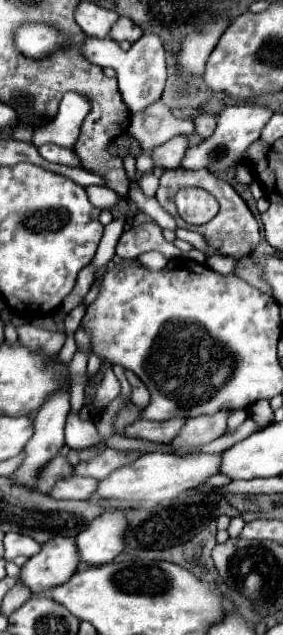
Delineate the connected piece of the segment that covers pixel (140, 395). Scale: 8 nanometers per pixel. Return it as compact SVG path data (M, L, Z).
M125 371L125 375L127 375L127 379L129 379L129 383L131 383L131 389L133 389L133 393L131 393L131 403L133 403L135 407L139 407L139 409L145 409L145 407L149 405L149 391L147 391L147 387L141 383L141 379L139 379L135 373Z

